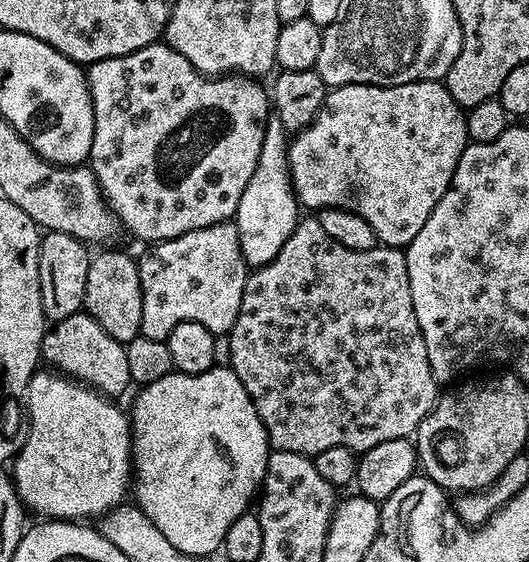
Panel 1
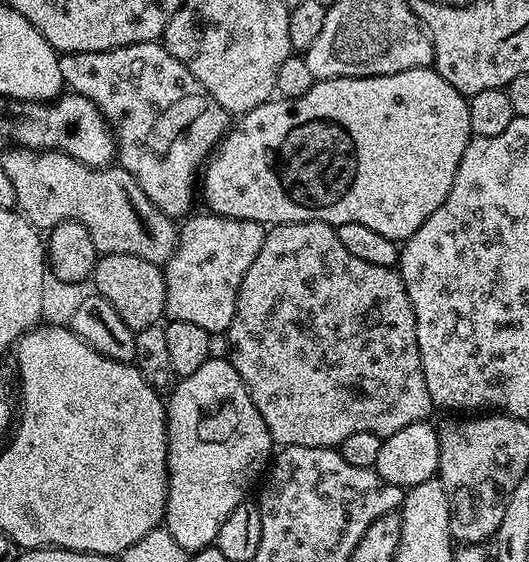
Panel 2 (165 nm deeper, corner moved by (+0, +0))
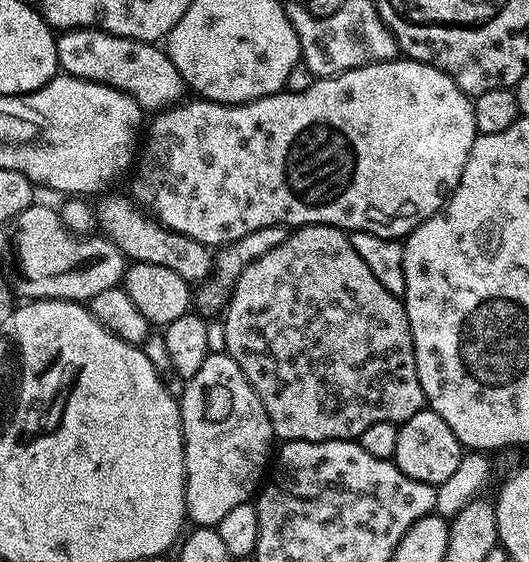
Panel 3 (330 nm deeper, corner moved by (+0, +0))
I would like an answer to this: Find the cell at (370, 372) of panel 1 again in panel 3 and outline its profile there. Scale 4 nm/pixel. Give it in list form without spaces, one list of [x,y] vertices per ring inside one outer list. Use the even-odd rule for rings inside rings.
[[[306,224],[289,231],[287,238],[278,246],[274,246],[274,250],[266,250],[266,254],[254,258],[254,262],[250,262],[250,266],[246,266],[242,274],[238,274],[222,319],[226,330],[224,352],[234,362],[238,362],[238,370],[246,374],[254,394],[258,394],[270,418],[272,435],[277,441],[356,440],[362,434],[362,430],[367,430],[374,422],[390,422],[399,426],[414,418],[414,414],[418,414],[421,408],[425,407],[422,382],[418,382],[410,322],[406,318],[403,299],[390,294],[390,290],[385,290],[378,278],[374,278],[370,266],[366,266],[366,262],[362,262],[362,257],[358,255],[358,250],[354,250],[351,235],[345,229],[329,224]]]

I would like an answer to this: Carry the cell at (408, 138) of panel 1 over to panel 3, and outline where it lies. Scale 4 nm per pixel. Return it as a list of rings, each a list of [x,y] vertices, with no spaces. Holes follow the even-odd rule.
[[[407,58],[367,64],[361,68],[346,70],[337,76],[316,78],[313,79],[311,86],[301,92],[285,90],[276,92],[273,96],[250,100],[246,104],[215,104],[212,100],[203,98],[191,99],[185,99],[183,103],[177,102],[171,108],[157,111],[153,115],[156,117],[143,133],[142,143],[139,145],[138,155],[130,172],[130,177],[132,176],[130,196],[149,216],[159,220],[162,226],[178,234],[186,234],[186,238],[194,238],[194,242],[202,242],[209,246],[234,244],[238,238],[246,238],[246,234],[254,230],[262,230],[275,224],[285,226],[329,224],[335,228],[345,229],[349,233],[369,232],[382,238],[400,240],[443,208],[462,178],[466,158],[470,158],[470,146],[474,146],[478,135],[470,97],[442,70]]]

